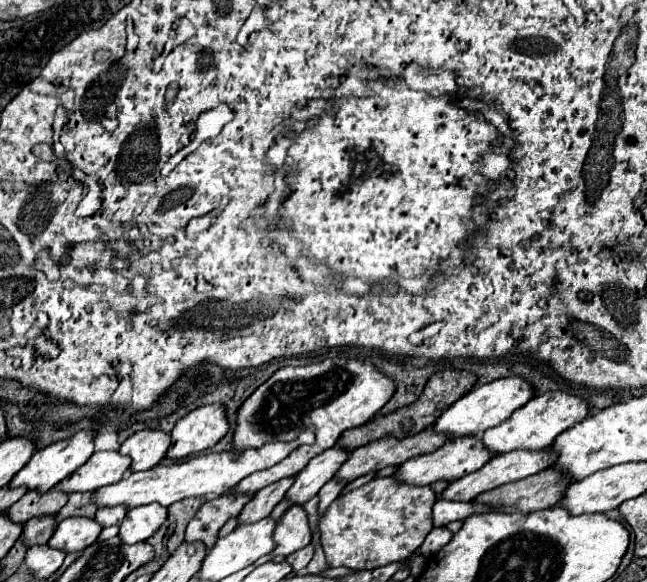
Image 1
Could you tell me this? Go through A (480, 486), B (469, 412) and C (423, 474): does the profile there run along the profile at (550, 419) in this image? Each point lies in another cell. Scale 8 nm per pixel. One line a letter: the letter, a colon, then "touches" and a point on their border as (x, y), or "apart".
A: touches (522, 450)
B: touches (508, 417)
C: touches (485, 446)

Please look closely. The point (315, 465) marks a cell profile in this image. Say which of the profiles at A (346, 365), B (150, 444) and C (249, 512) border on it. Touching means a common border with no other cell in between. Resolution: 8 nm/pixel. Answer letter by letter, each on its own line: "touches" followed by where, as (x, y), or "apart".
A: touches (314, 457)
B: apart
C: touches (290, 487)

